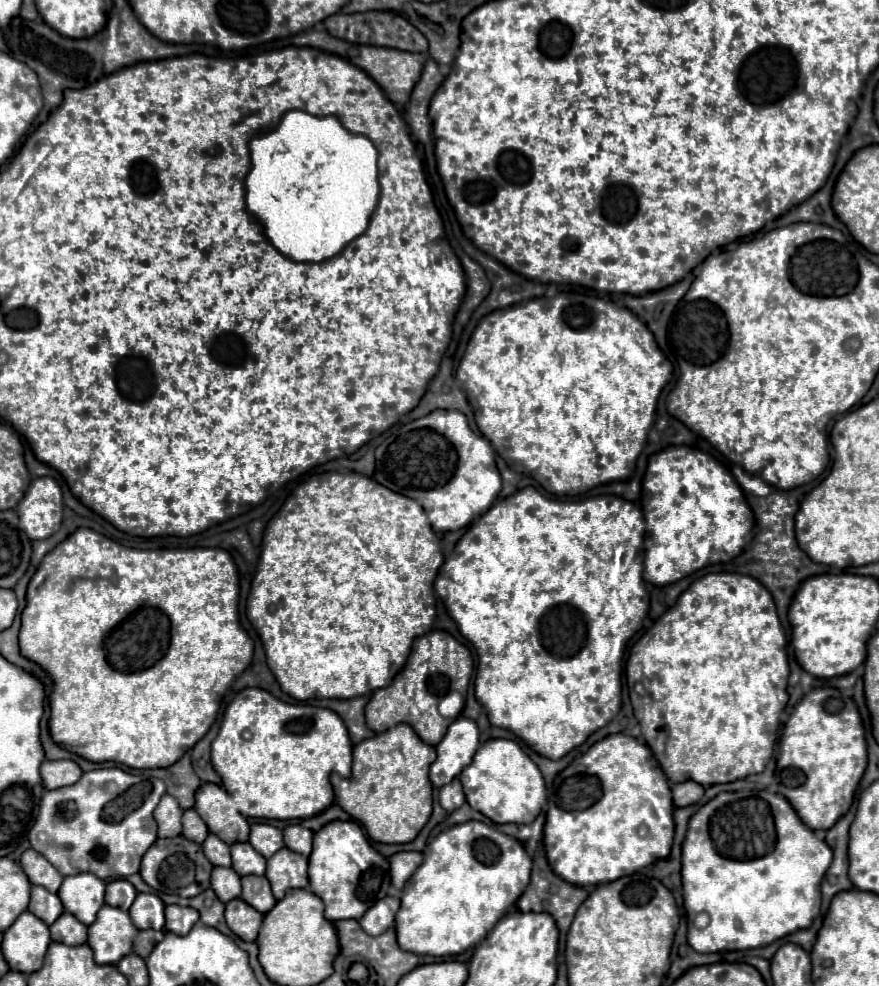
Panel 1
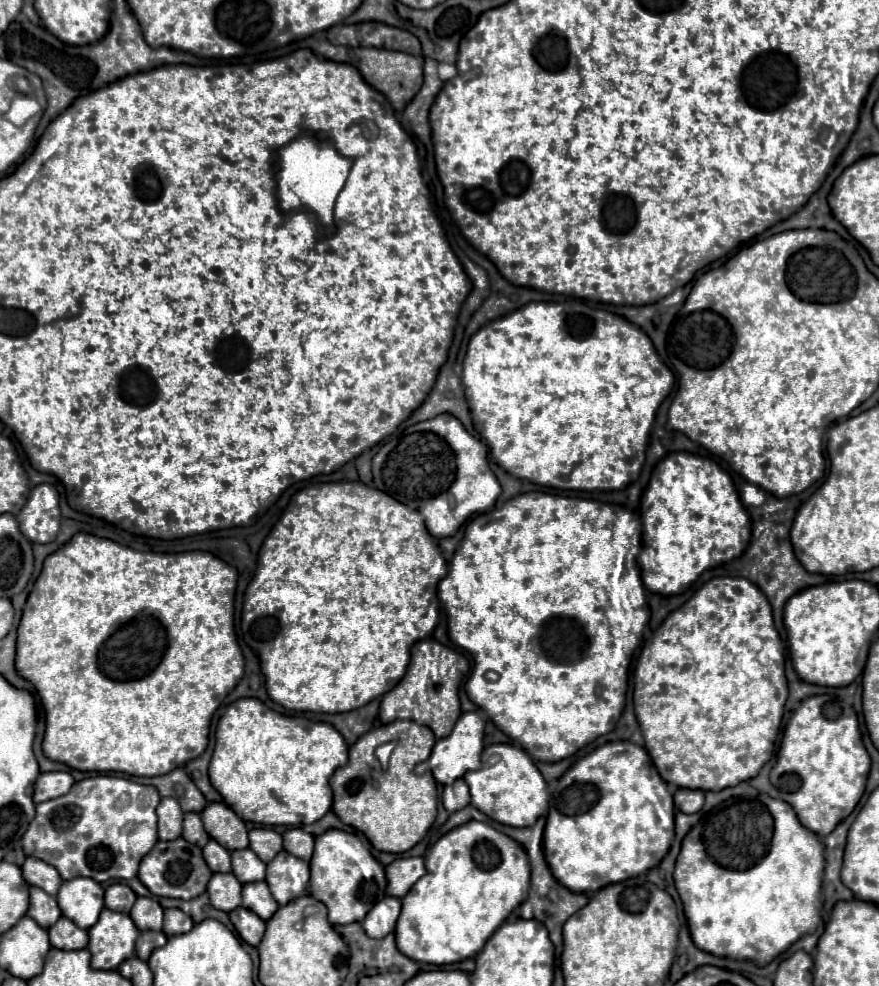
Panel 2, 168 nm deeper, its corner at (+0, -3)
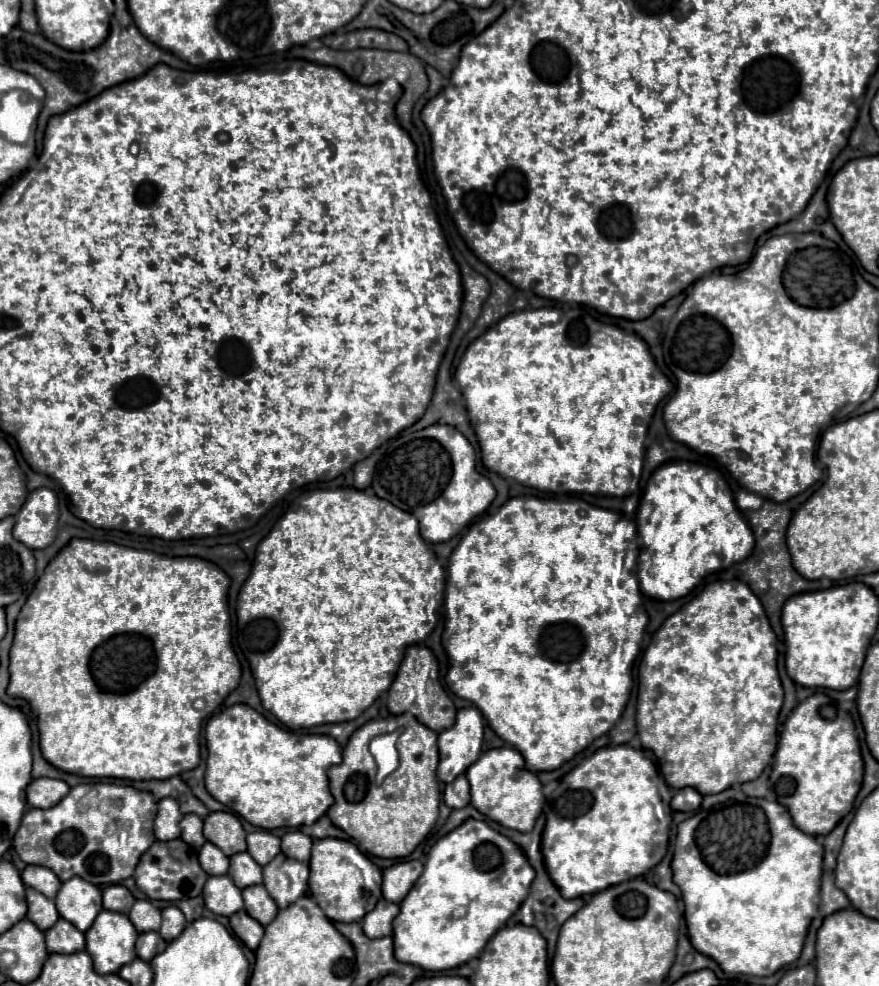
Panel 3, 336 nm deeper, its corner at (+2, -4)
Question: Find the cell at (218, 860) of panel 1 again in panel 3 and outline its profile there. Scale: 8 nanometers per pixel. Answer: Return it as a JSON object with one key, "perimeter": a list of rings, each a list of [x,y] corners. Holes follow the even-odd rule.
{"perimeter":[[[207,842],[201,850],[199,850],[199,862],[203,866],[203,870],[213,876],[213,874],[227,874],[229,870],[229,858],[211,842]]]}

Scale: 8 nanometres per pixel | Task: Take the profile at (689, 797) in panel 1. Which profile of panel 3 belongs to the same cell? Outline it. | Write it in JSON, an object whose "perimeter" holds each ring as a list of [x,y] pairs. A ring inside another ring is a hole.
{"perimeter":[[[693,788],[677,790],[671,800],[671,808],[677,812],[693,812],[699,806],[701,806],[701,794],[697,794],[697,790]]]}

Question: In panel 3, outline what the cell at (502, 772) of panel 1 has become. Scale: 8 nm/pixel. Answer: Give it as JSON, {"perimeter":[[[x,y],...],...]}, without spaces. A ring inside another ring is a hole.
{"perimeter":[[[493,748],[469,766],[467,780],[471,784],[471,806],[505,828],[531,832],[543,808],[541,782],[535,772],[525,768],[525,760],[515,748]]]}

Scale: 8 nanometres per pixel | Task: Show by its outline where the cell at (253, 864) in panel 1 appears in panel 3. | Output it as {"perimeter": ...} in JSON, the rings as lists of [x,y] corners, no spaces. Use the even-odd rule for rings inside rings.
{"perimeter":[[[239,852],[231,856],[229,878],[233,878],[233,882],[237,882],[239,888],[261,884],[263,882],[261,872],[263,868],[249,856],[249,852]]]}

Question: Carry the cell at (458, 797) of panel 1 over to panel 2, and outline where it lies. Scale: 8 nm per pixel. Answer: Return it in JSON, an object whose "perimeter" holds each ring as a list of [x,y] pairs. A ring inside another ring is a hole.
{"perimeter":[[[459,779],[453,785],[447,785],[443,789],[443,807],[449,813],[459,811],[459,809],[463,809],[467,805],[469,805],[469,789],[467,789],[467,783],[463,779]]]}

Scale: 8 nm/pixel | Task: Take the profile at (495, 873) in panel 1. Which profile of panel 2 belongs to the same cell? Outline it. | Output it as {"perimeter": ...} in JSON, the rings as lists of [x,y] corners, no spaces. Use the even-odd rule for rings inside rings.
{"perimeter":[[[469,821],[443,835],[425,855],[425,869],[427,873],[401,899],[403,907],[397,921],[395,937],[399,951],[405,953],[409,959],[433,965],[451,965],[475,957],[483,949],[491,933],[509,917],[509,913],[521,901],[525,901],[531,879],[525,849],[505,833],[481,821]]]}

